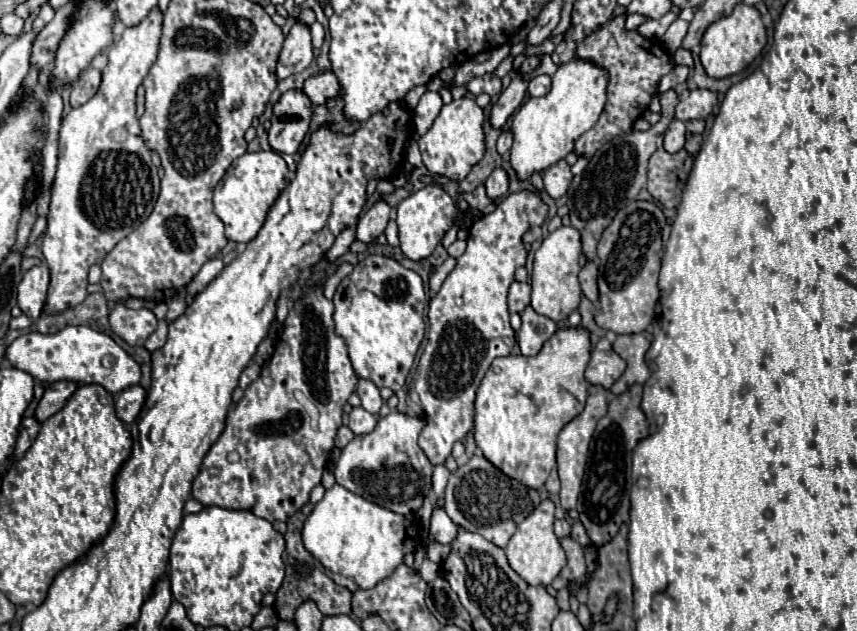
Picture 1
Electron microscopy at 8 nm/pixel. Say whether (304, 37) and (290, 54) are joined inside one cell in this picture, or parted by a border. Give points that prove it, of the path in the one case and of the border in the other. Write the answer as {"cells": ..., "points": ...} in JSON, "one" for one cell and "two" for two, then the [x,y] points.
{"cells":"one","points":[[297,48]]}

